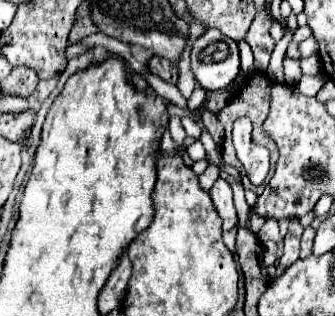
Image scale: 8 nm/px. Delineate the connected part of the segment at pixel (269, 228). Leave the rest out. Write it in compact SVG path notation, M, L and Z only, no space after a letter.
M266 220L265 224L262 226L262 230L258 232L258 236L262 242L268 240L274 240L278 246L282 246L284 238L280 236L280 229L277 220Z

